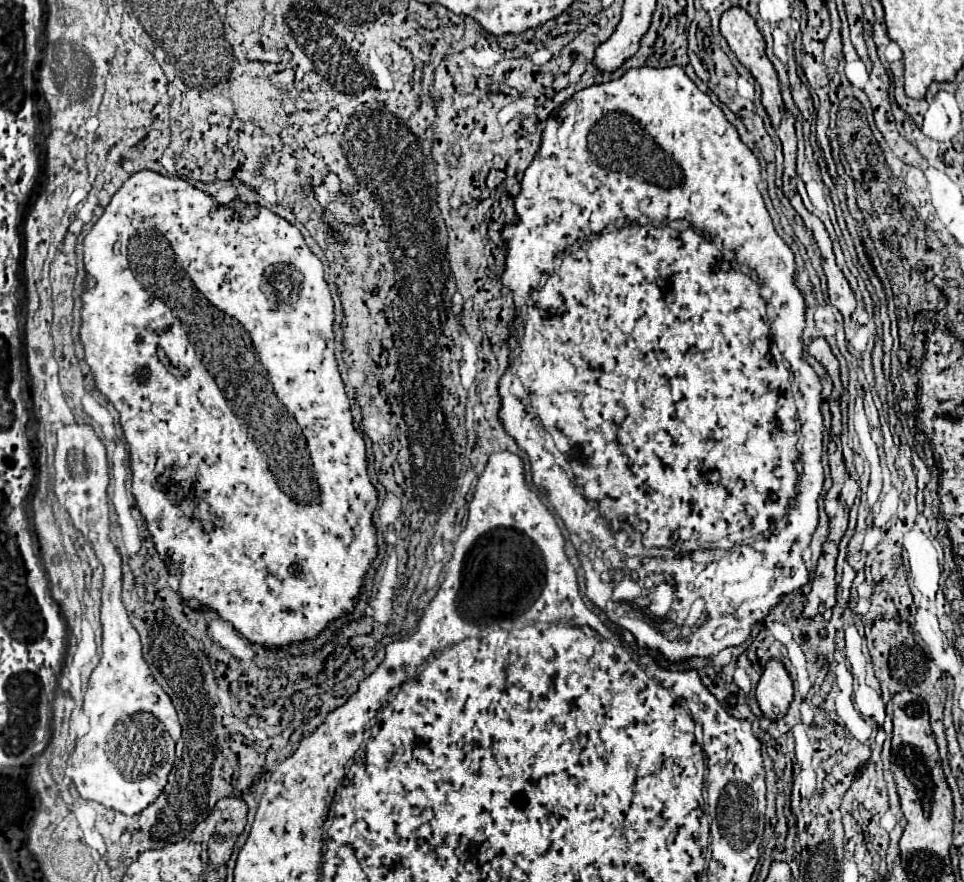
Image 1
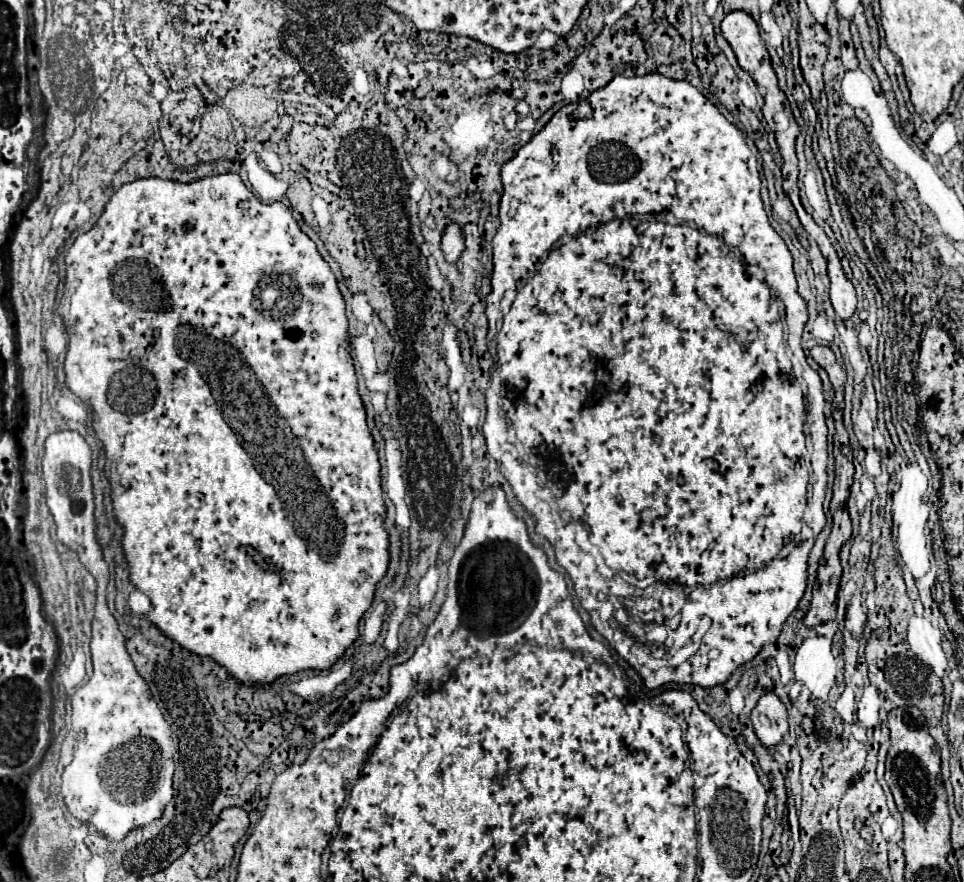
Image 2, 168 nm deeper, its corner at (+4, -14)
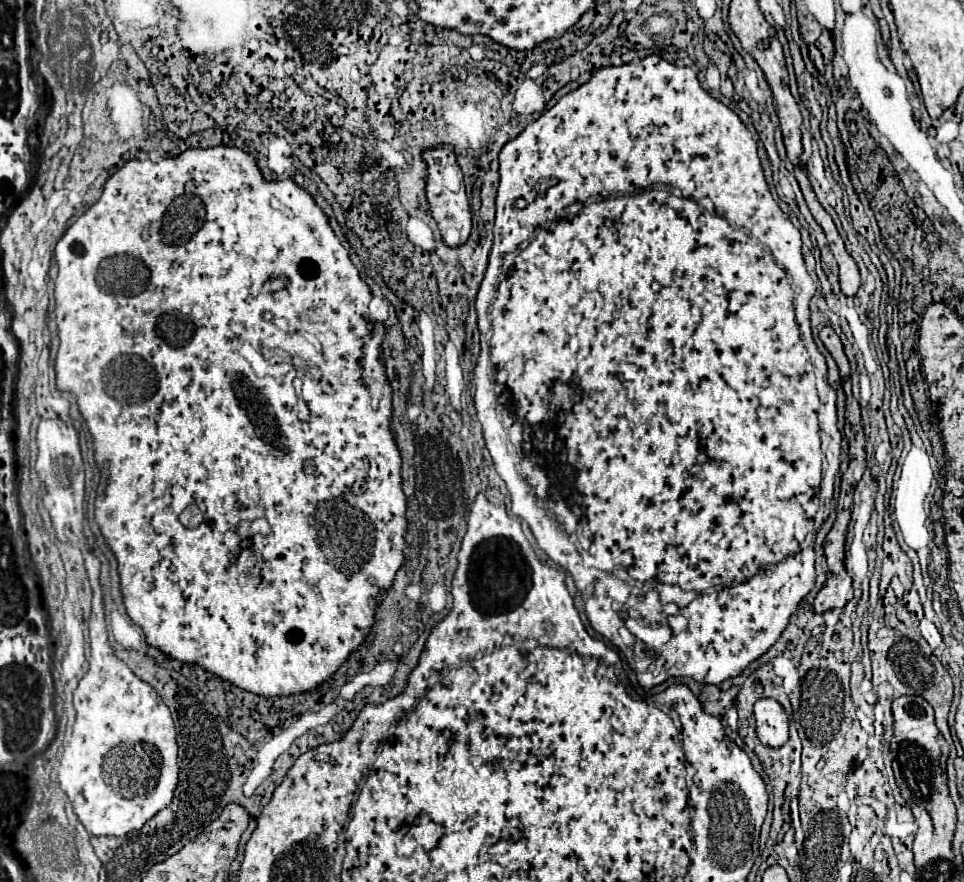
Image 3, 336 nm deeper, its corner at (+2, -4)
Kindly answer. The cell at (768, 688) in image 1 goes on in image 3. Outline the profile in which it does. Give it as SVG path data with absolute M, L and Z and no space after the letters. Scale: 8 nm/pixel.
M762 698L754 706L756 736L770 748L780 748L788 742L788 716L778 702Z

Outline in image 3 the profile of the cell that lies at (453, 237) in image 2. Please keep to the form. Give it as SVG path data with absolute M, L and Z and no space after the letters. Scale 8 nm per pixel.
M436 144L422 152L422 160L426 162L426 200L430 204L430 212L438 222L442 240L448 246L462 246L470 236L470 202L464 190L464 174L456 162L454 148L450 144Z

